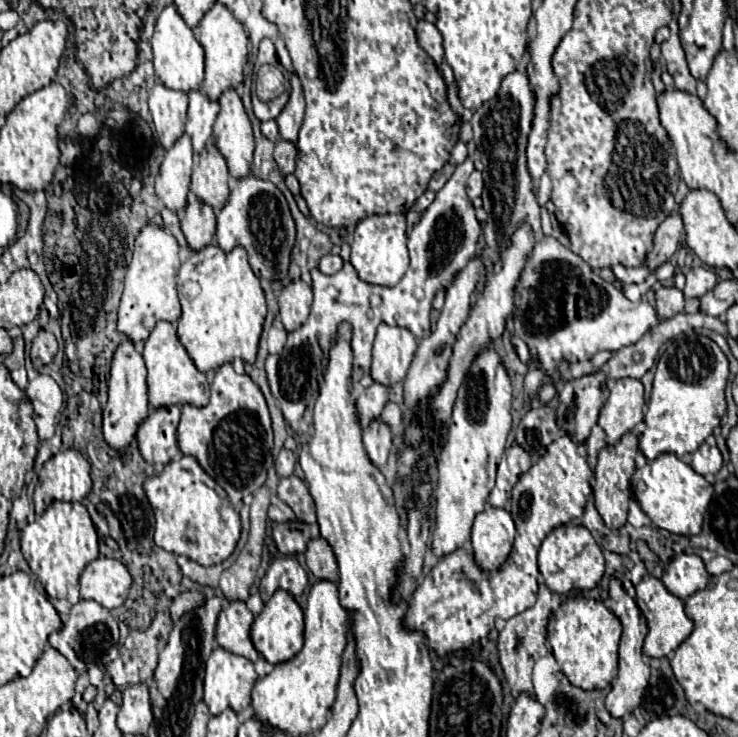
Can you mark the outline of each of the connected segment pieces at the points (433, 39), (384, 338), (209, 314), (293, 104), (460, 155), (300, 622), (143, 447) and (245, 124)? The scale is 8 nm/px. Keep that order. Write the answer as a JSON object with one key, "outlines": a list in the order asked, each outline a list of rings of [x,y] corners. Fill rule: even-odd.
{"outlines":[[[[420,20],[416,26],[416,38],[418,38],[420,48],[426,50],[426,54],[434,60],[436,66],[440,66],[444,60],[444,48],[442,48],[442,36],[438,28],[432,22]]],[[[380,324],[372,348],[372,378],[374,382],[392,386],[400,382],[414,358],[418,340],[402,326]]],[[[218,246],[192,252],[178,272],[178,296],[182,304],[182,316],[176,324],[178,340],[200,372],[218,370],[224,364],[232,364],[236,358],[248,364],[256,360],[266,318],[266,300],[244,248],[238,246],[230,254],[222,252]]],[[[290,74],[290,86],[292,86],[292,90],[290,90],[288,104],[284,106],[284,110],[280,112],[276,122],[280,128],[280,138],[296,142],[298,130],[304,120],[304,96],[302,96],[300,78],[296,74]]],[[[459,141],[450,151],[449,162],[455,165],[463,163],[468,157],[467,145]]],[[[276,590],[276,594],[266,602],[264,610],[254,618],[252,642],[270,664],[286,662],[300,652],[300,646],[304,644],[304,612],[286,590]]],[[[178,406],[150,408],[150,416],[138,428],[140,454],[148,464],[166,466],[180,454],[176,442],[178,422],[180,422]]],[[[228,90],[220,98],[220,114],[214,124],[214,144],[224,156],[230,176],[246,178],[250,174],[254,136],[236,90]]]]}

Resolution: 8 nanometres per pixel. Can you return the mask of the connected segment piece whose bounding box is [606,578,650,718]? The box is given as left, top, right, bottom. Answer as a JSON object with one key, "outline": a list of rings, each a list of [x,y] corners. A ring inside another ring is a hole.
{"outline":[[[614,578],[610,582],[610,608],[612,612],[618,616],[618,620],[622,622],[622,640],[620,640],[620,654],[618,654],[618,660],[620,660],[620,666],[618,666],[618,676],[616,680],[612,682],[612,690],[608,692],[606,696],[606,710],[610,712],[610,716],[614,718],[626,718],[628,714],[632,714],[638,706],[640,706],[640,700],[642,700],[642,694],[644,694],[644,688],[648,686],[648,676],[650,676],[650,666],[644,664],[642,660],[642,646],[644,646],[644,638],[646,638],[646,632],[648,632],[648,626],[646,626],[646,618],[644,614],[640,612],[640,608],[636,606],[634,598],[630,598],[622,586],[622,582],[618,578]]]}

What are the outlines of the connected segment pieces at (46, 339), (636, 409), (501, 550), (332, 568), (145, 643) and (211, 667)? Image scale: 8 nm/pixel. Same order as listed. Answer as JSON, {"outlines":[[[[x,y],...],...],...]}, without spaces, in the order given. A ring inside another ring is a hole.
{"outlines":[[[[40,330],[38,336],[34,338],[32,350],[30,350],[30,360],[32,360],[34,368],[38,370],[38,368],[50,364],[56,356],[56,350],[58,350],[58,342],[56,342],[54,334],[50,334],[46,330]]],[[[620,378],[614,382],[614,386],[610,388],[608,400],[600,410],[600,418],[598,418],[598,426],[606,432],[606,444],[616,444],[620,442],[620,438],[630,432],[638,422],[642,422],[644,418],[644,388],[640,380],[634,378]]],[[[486,506],[472,526],[472,556],[476,566],[484,572],[500,568],[512,550],[514,536],[516,528],[510,512]]],[[[314,538],[306,546],[306,564],[318,580],[338,580],[338,564],[332,546],[324,538]]],[[[158,614],[146,632],[130,632],[122,654],[107,666],[107,672],[117,687],[149,682],[156,670],[160,650],[168,642],[172,620],[166,614]]],[[[224,648],[214,650],[206,662],[206,678],[204,678],[204,704],[208,706],[208,712],[216,716],[226,708],[230,708],[236,714],[240,714],[244,708],[250,706],[250,692],[256,678],[258,674],[254,670],[254,664],[248,658],[230,654]]]]}

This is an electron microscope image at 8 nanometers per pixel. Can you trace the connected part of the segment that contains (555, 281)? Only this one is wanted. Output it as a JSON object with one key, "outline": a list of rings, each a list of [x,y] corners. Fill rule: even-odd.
{"outline":[[[540,236],[524,264],[516,284],[512,320],[516,336],[530,348],[530,364],[538,362],[552,378],[558,378],[560,362],[576,364],[592,360],[600,350],[620,350],[638,342],[646,330],[660,322],[652,304],[630,302],[554,236]]]}

